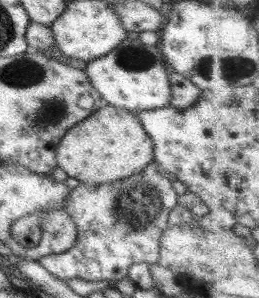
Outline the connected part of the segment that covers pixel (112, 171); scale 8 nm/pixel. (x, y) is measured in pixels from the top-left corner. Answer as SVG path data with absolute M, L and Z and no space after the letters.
M104 104L77 126L67 130L55 148L55 163L69 178L107 184L141 172L154 161L153 150L152 141L133 113Z

